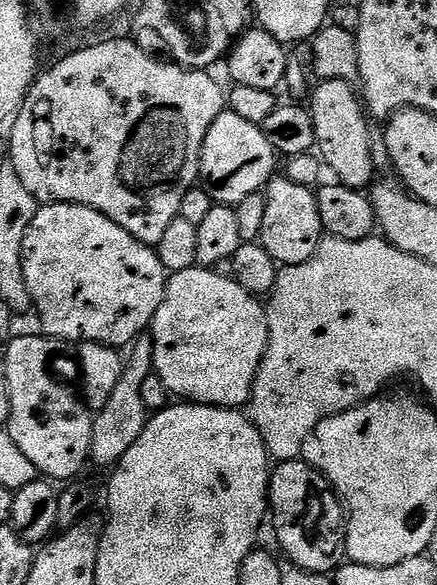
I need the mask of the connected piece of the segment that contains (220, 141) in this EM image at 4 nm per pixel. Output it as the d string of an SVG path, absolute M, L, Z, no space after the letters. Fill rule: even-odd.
M225 111L213 119L213 127L209 127L201 147L199 175L202 188L207 190L214 204L237 207L276 176L275 159L276 149L270 145L260 126L249 123L249 119L243 119L241 115Z

